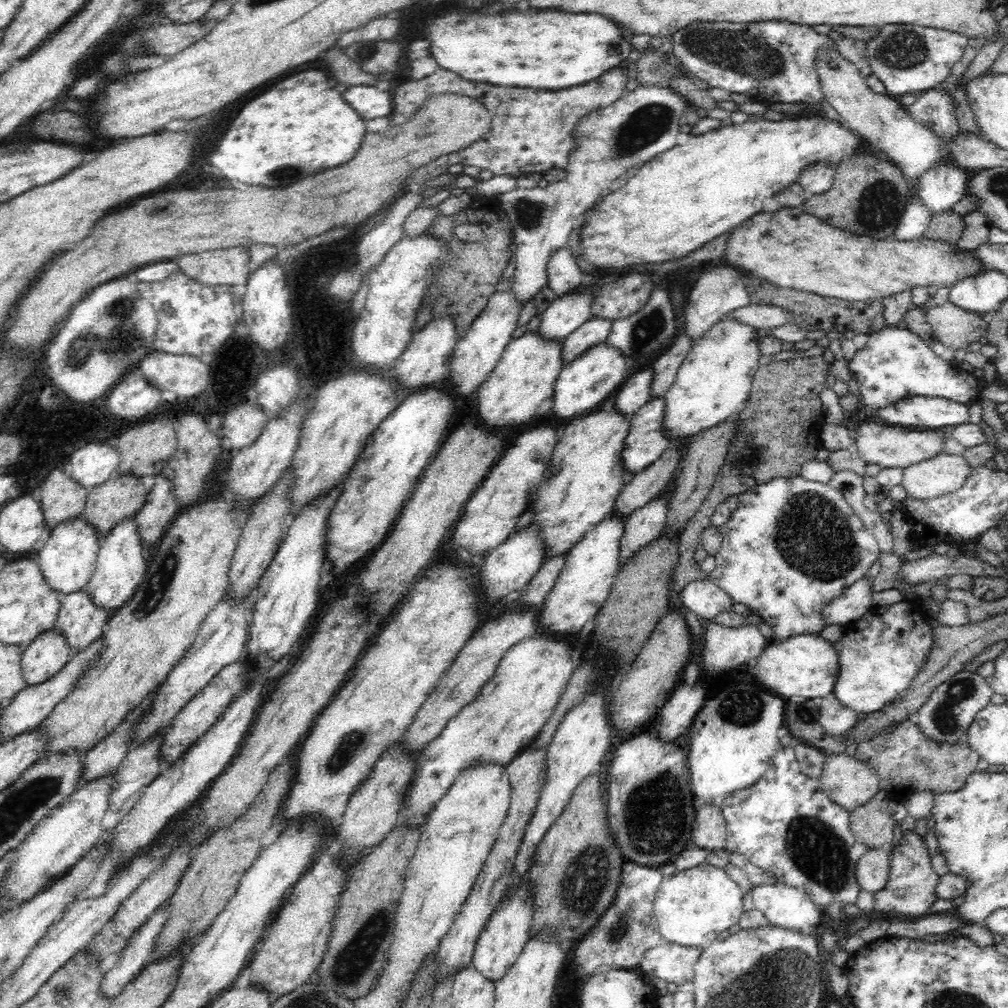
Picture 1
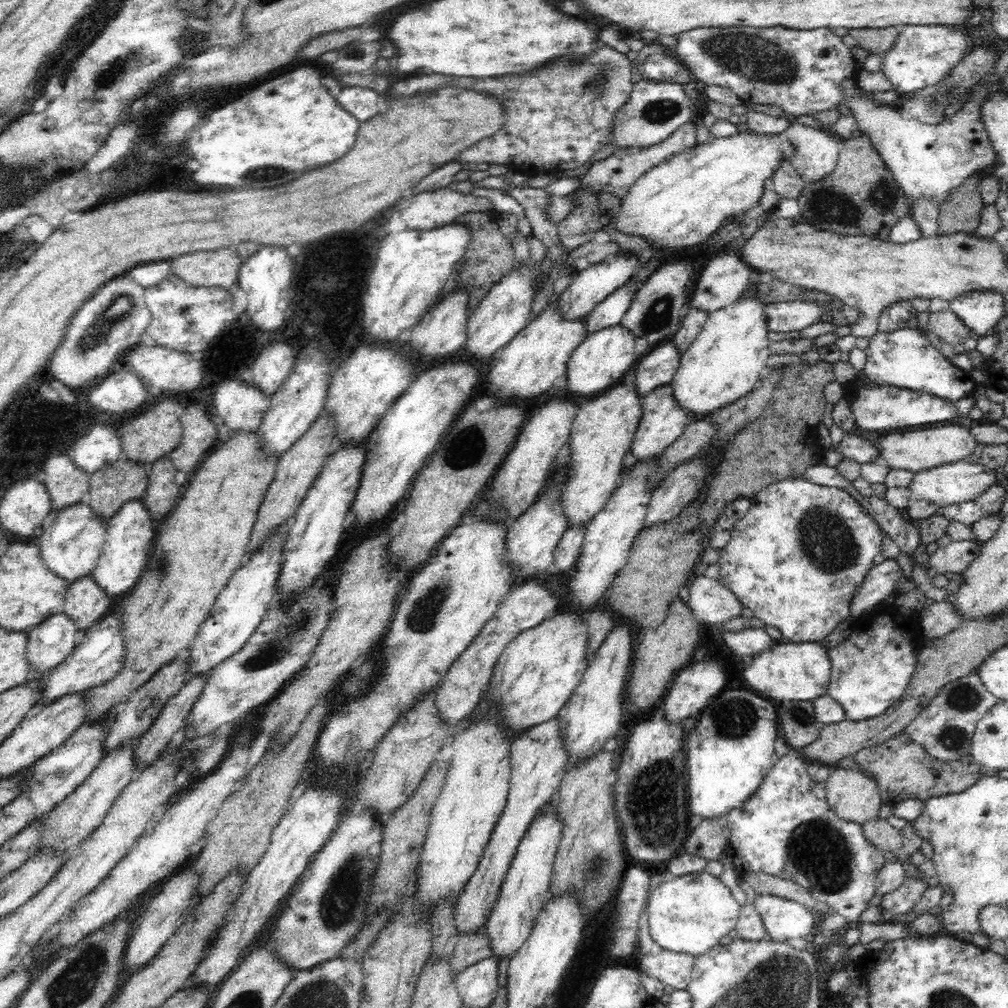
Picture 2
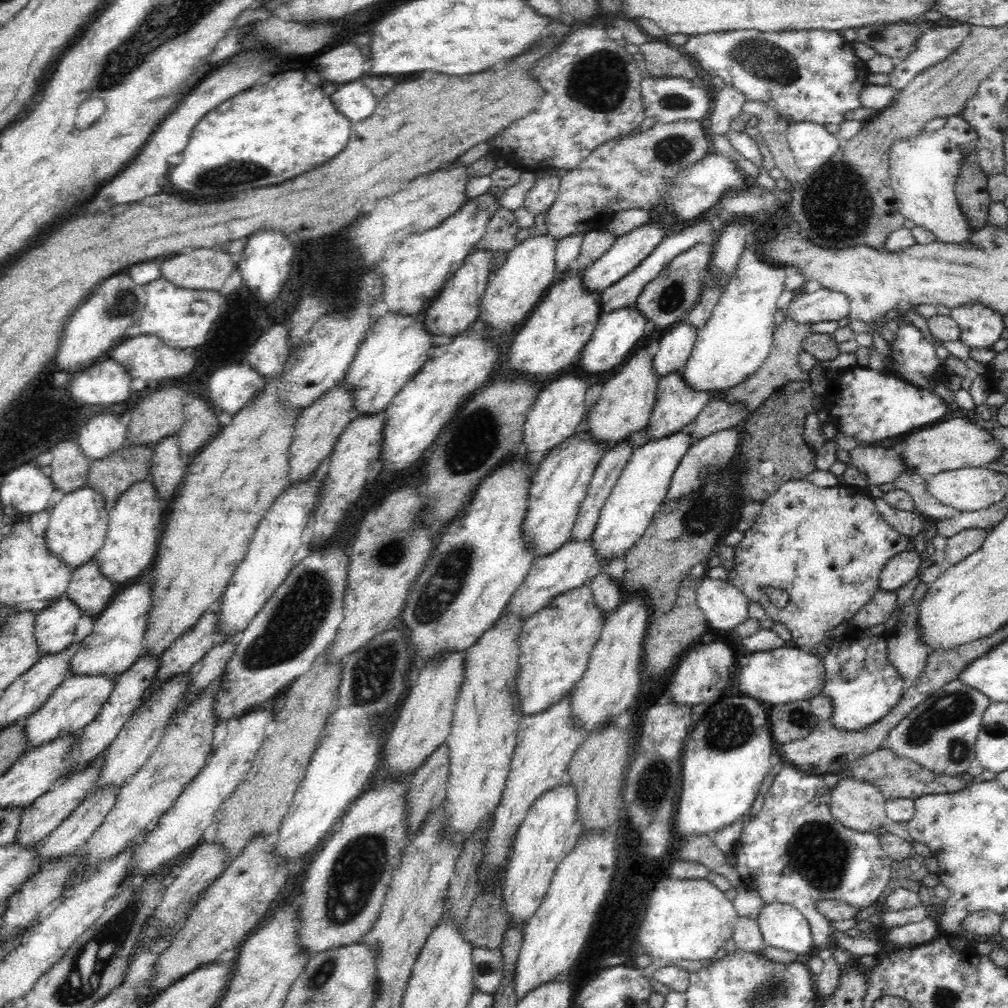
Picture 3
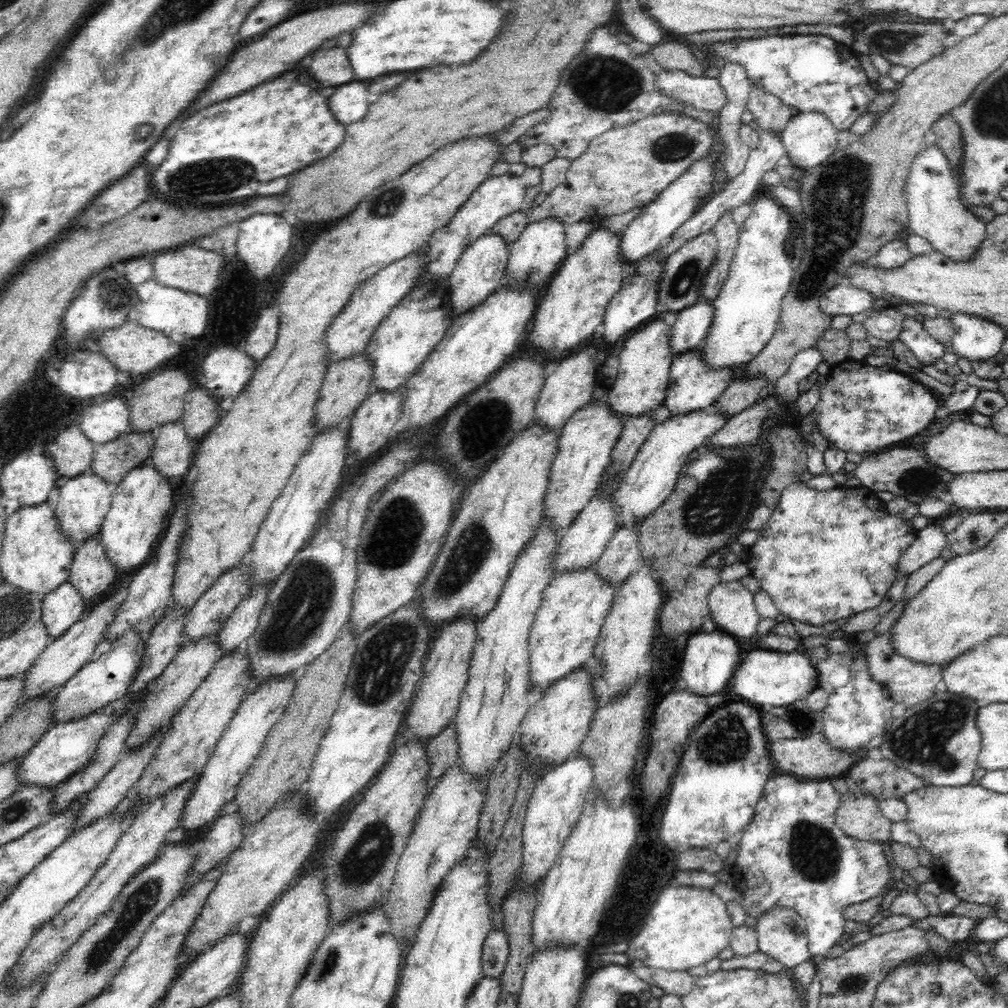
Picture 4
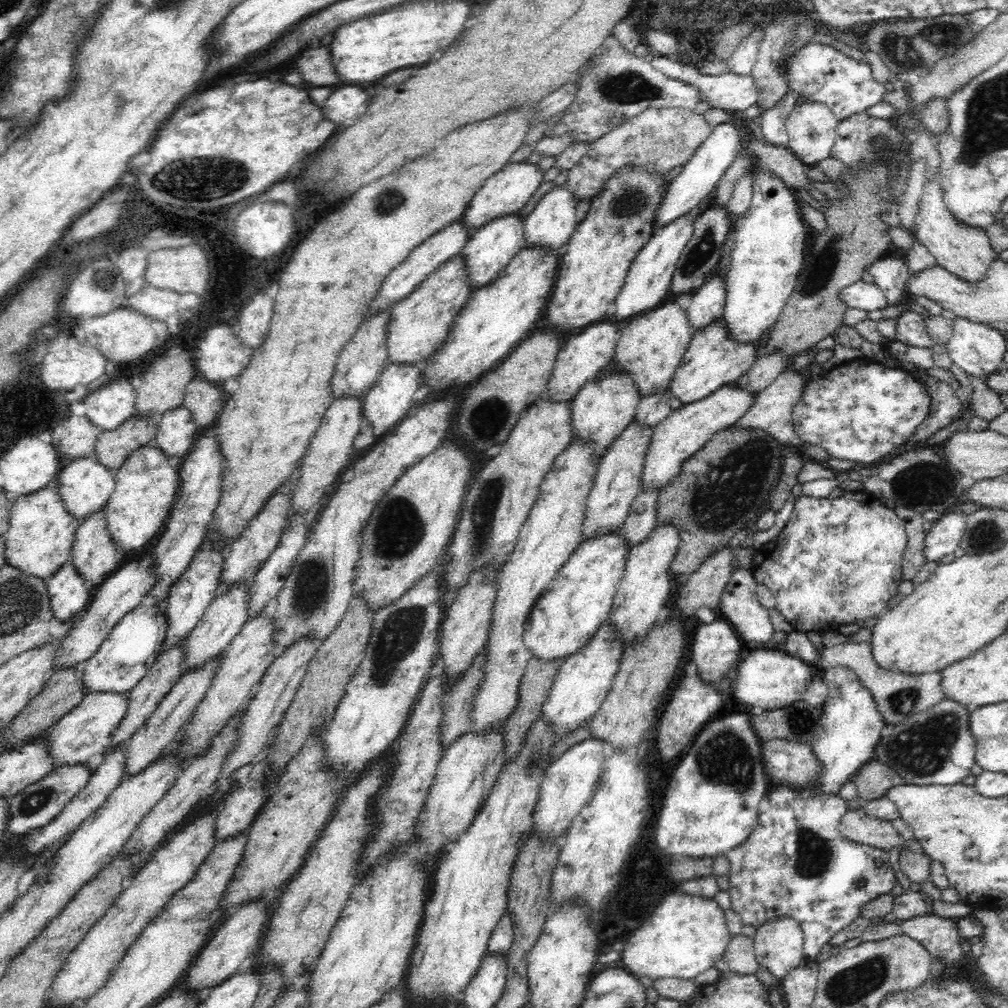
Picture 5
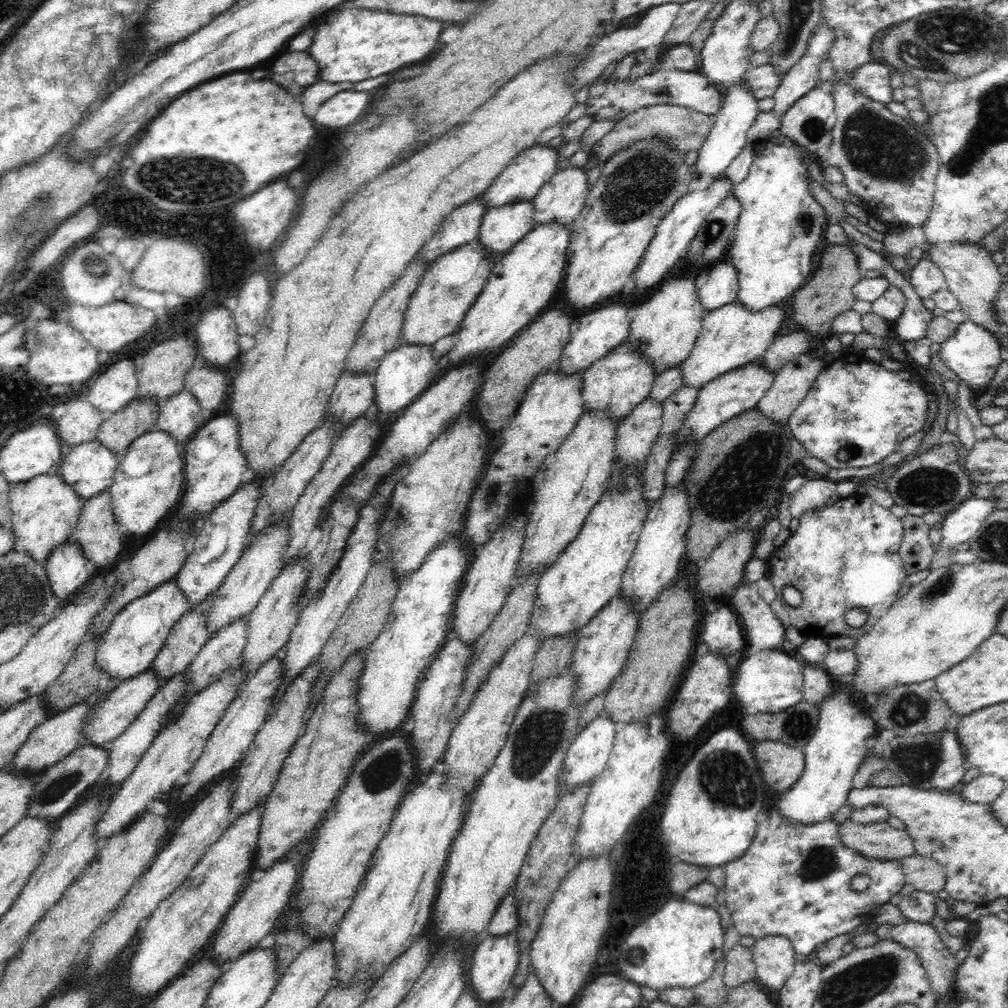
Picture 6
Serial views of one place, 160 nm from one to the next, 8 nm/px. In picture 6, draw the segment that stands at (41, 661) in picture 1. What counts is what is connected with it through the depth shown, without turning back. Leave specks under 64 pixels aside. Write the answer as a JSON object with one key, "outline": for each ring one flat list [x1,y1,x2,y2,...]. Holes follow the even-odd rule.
{"outline":[[72,539,58,545,47,556,45,571,54,596,62,602,68,602,81,586,91,579,88,559,84,557,82,547]]}

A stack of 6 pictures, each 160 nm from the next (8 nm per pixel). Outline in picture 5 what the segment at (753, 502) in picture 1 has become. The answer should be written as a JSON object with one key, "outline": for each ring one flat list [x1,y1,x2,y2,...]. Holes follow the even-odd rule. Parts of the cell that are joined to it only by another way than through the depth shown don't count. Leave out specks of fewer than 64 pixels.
{"outline":[[866,490,844,491,834,499,798,496,794,510,782,532,754,553,754,578,767,586,774,597,775,607,782,612,794,630,822,633,842,624,862,625,868,618,881,616,888,600,898,592,902,578,902,555,907,543,903,520,894,508,884,505,882,497]]}

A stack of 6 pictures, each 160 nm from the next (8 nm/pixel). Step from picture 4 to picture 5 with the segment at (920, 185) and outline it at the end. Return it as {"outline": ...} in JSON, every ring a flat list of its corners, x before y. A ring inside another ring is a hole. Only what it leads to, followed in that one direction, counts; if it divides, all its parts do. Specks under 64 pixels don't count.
{"outline":[[939,173,932,181,926,182,924,194,918,205,920,211,913,229,916,242,924,245,930,255,934,256,938,267,955,274,960,280,966,282,982,280,998,254,993,250,986,230,968,227,954,221,948,204,944,201]]}

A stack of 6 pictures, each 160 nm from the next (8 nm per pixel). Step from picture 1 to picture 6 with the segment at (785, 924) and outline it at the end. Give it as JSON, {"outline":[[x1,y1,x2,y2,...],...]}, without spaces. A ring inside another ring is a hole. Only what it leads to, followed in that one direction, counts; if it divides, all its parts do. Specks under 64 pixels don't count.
{"outline":[[762,936,752,947,756,976,766,992,783,991,793,974,795,962,794,946,783,936]]}

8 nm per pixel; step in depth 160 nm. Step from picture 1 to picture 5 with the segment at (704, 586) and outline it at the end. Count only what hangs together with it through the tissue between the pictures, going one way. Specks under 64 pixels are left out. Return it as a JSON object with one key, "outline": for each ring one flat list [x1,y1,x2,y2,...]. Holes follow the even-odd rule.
{"outline":[[737,567,732,570,732,576,722,592,722,598,718,607,715,609,718,616,726,619,736,634,743,642,770,642,772,634,774,634,774,627,769,617,769,610,762,607,762,603,758,600,756,586,759,582,754,578,753,568]]}

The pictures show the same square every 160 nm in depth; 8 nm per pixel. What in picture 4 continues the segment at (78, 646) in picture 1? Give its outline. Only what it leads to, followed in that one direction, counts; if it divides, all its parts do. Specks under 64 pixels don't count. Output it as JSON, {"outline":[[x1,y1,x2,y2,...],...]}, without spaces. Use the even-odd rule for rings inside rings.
{"outline":[[91,536,78,546,68,581,82,595,87,610,100,602,116,582,116,573,106,557,106,549,100,543,99,536]]}

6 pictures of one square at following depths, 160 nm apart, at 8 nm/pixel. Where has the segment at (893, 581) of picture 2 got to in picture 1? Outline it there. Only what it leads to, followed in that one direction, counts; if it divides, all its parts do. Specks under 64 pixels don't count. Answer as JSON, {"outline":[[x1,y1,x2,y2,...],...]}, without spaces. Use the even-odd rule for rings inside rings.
{"outline":[[864,575,849,586,838,598,828,602,822,608,826,625,847,626,864,616,874,605,872,604,872,579]]}

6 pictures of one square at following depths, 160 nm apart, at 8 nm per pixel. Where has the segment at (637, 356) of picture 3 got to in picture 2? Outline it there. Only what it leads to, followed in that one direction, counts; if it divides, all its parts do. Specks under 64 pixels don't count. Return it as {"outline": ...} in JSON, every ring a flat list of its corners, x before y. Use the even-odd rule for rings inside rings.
{"outline":[[622,380,579,405,570,428,568,443,571,461,560,498,568,527,588,524,602,510,603,504,606,504,619,485,624,468,622,458,630,451,638,430,642,418,642,402,643,398,636,391,636,381,625,384]]}

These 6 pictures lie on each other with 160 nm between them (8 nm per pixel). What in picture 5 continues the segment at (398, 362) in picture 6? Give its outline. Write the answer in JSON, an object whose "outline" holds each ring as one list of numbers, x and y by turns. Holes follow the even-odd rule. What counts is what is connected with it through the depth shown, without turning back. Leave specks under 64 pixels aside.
{"outline":[[426,359,407,365,390,363,382,371,375,385,362,396,362,416,372,425,375,441,382,438,384,434,388,434,390,428,394,428,408,412,411,412,412,406,410,404,414,400,414,393,421,386,420,376,422,376,424,366,426,366]]}

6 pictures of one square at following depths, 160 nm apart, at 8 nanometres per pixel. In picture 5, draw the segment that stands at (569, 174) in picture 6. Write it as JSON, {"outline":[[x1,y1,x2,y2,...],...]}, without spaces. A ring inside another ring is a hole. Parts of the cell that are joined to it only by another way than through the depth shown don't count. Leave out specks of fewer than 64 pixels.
{"outline":[[556,185,524,220,527,246,542,246,557,252,579,224,577,201,566,185]]}

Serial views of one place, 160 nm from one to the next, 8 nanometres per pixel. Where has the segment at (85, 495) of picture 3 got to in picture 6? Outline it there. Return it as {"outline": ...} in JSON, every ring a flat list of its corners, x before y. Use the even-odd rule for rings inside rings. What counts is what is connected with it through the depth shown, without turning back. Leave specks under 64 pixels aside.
{"outline":[[97,438,72,447,61,458,58,474,66,484,76,489,83,504,112,484,119,456,112,453]]}

